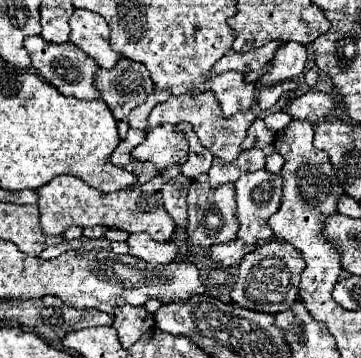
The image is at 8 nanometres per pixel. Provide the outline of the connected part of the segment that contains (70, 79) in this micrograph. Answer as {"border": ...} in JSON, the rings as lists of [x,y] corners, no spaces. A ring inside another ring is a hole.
{"border":[[[29,36],[27,40],[23,40],[23,46],[29,52],[31,66],[37,70],[37,74],[43,76],[47,82],[51,82],[63,96],[73,96],[79,100],[97,100],[101,96],[101,92],[93,84],[99,64],[91,56],[83,54],[83,50],[77,48],[75,44],[71,42],[51,44],[41,36]]]}

